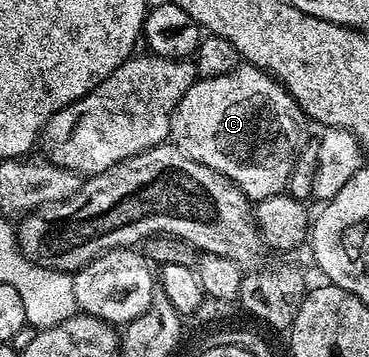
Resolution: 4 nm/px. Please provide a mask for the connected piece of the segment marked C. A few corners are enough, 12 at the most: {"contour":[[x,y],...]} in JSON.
{"contour":[[240,63],[195,80],[169,140],[251,202],[289,186],[297,103]]}

